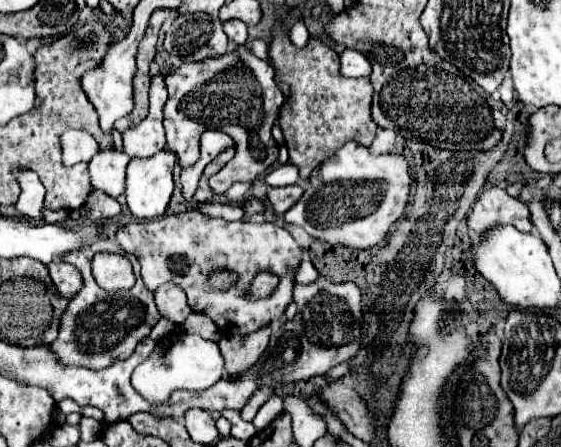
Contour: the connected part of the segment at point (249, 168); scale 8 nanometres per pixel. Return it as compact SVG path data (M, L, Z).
M238 46L222 58L210 58L196 64L184 62L180 68L170 72L166 86L166 140L168 150L178 154L182 168L198 160L198 138L206 128L226 132L236 144L236 156L218 174L210 176L210 188L214 194L224 194L234 182L254 182L278 160L278 144L270 130L284 104L284 94L274 84L274 68L256 58L246 46Z

